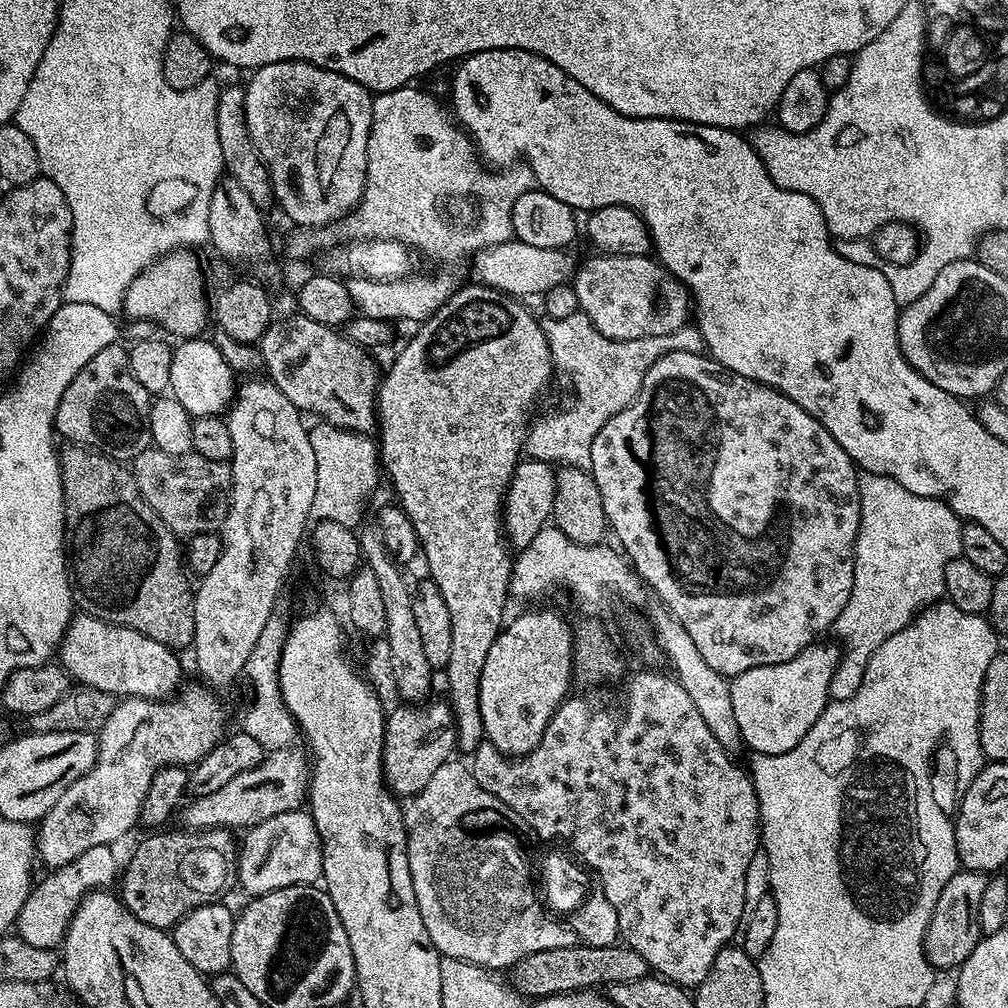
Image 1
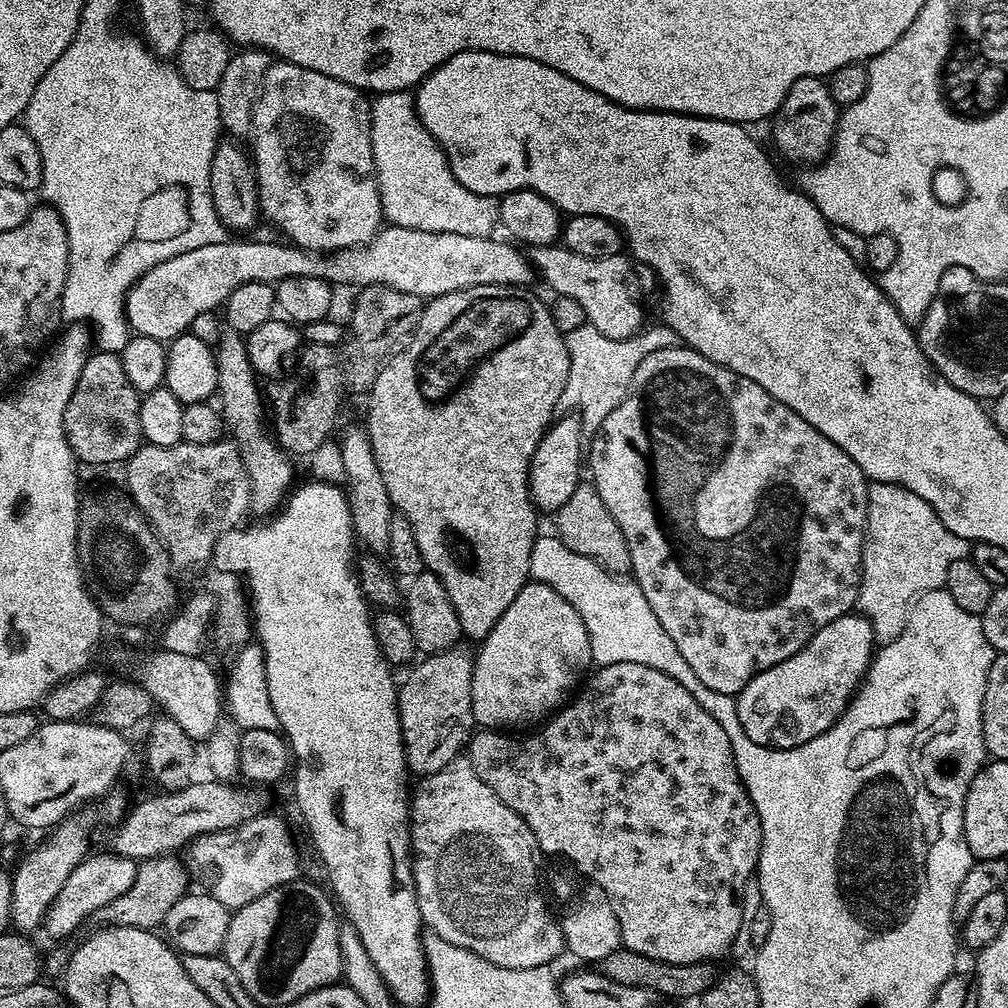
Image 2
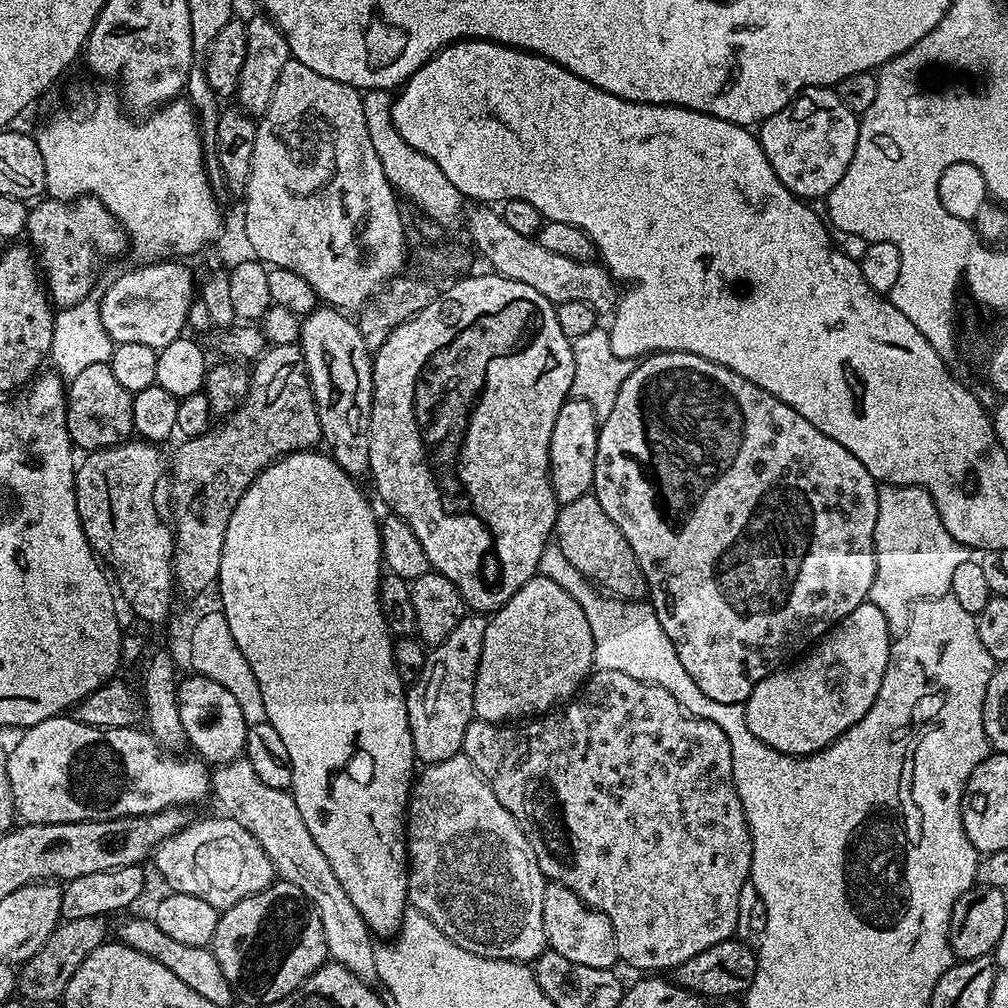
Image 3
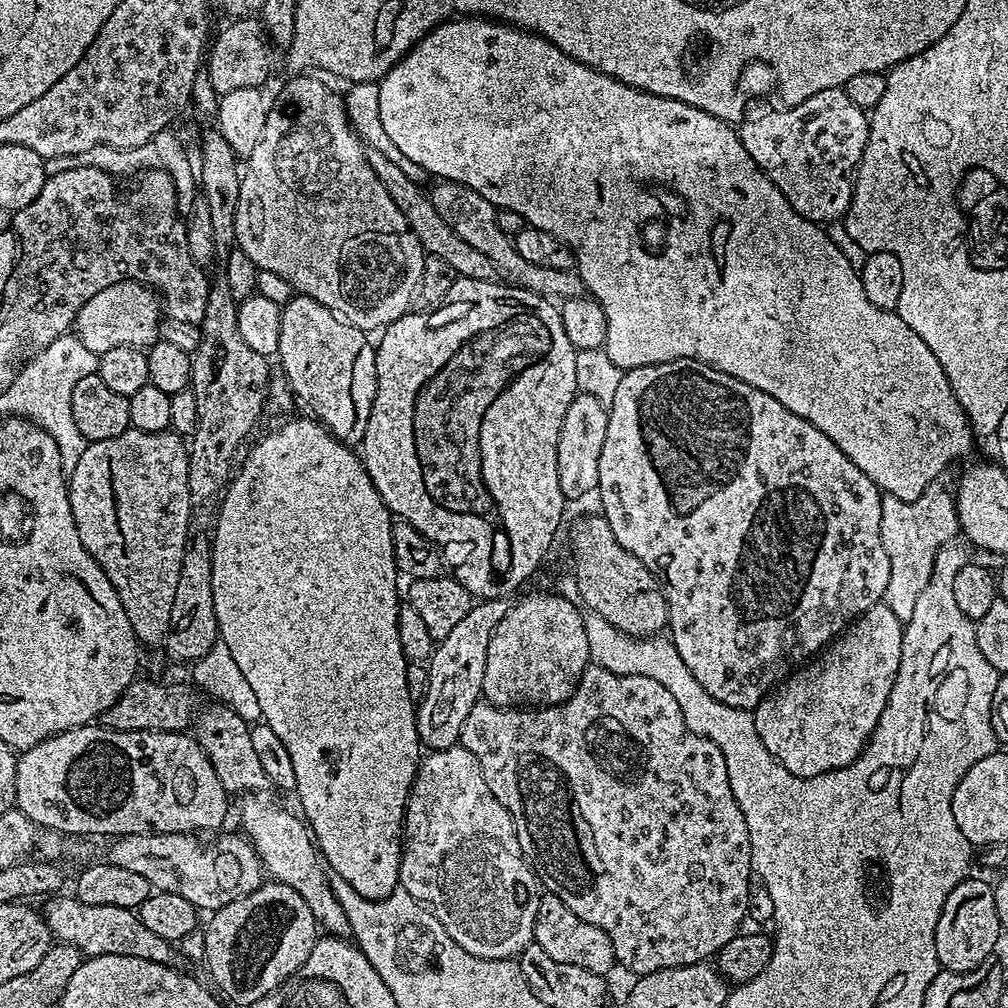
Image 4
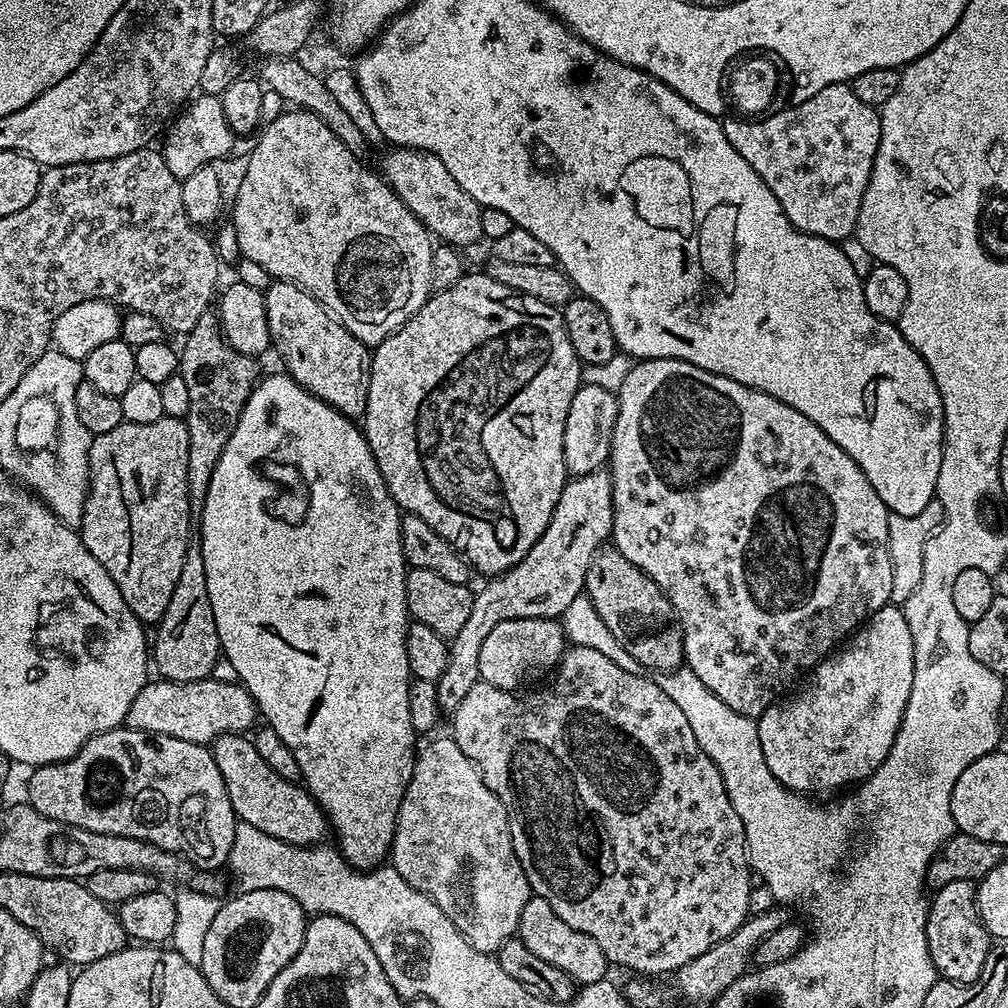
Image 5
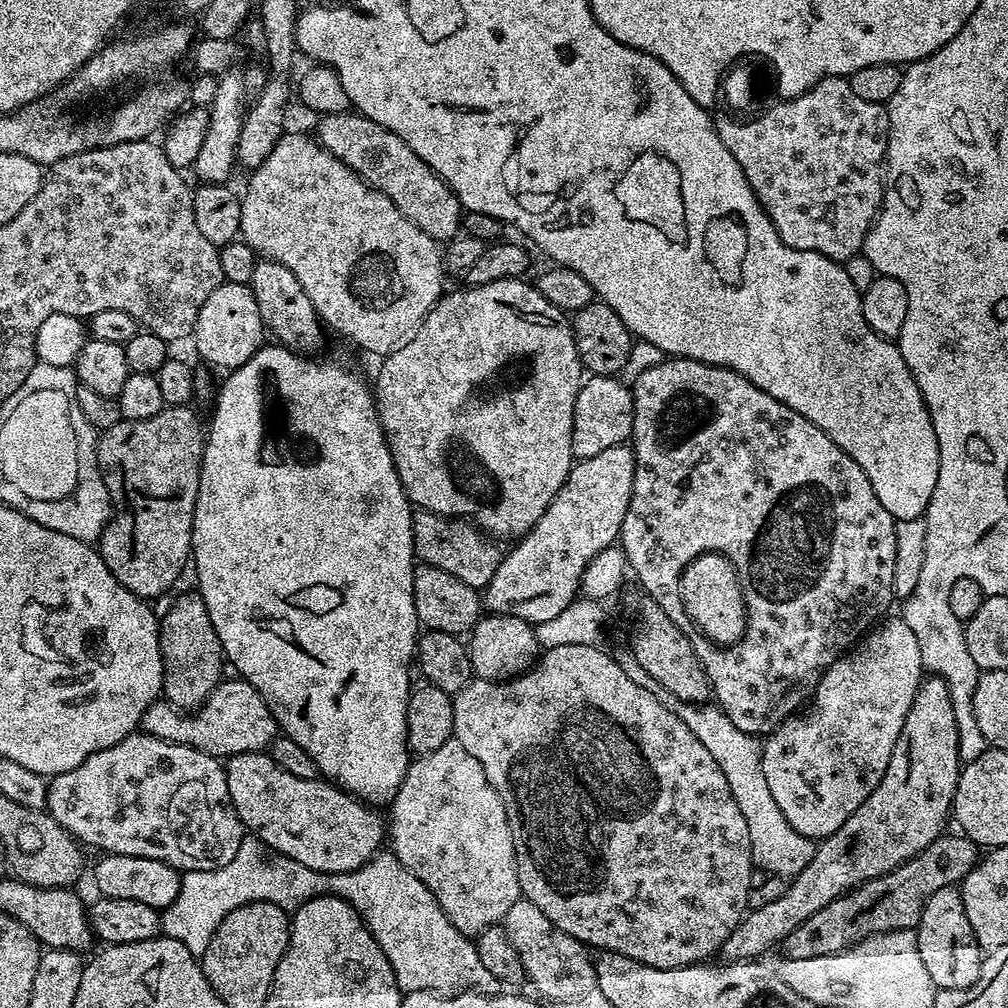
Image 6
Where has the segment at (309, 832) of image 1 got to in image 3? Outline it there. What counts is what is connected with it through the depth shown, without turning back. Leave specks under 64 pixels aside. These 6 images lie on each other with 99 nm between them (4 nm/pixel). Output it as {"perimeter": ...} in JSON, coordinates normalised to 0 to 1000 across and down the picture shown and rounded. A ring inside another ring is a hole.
{"perimeter":[[[222,808],[207,813],[191,813],[180,825],[156,837],[153,853],[154,849],[155,861],[170,884],[192,887],[192,891],[219,903],[264,883],[275,872],[273,860],[257,835]]]}

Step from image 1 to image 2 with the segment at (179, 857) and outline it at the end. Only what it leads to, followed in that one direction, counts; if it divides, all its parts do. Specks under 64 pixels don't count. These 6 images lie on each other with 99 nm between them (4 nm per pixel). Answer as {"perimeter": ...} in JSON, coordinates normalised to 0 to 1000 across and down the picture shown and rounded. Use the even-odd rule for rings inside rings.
{"perimeter":[[[171,847],[163,849],[154,849],[151,853],[142,854],[136,860],[133,867],[133,875],[129,878],[129,883],[121,887],[121,891],[113,891],[109,899],[101,899],[92,907],[90,916],[95,919],[133,919],[134,921],[146,921],[155,923],[160,920],[173,895],[181,891],[188,881],[187,878],[187,869],[188,865],[182,856],[175,854],[176,850]]]}

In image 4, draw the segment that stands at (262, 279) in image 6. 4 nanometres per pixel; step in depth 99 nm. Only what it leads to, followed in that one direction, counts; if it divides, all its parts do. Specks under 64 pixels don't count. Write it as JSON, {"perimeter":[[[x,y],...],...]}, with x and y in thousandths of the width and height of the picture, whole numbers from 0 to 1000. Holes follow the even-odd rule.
{"perimeter":[[[291,293],[290,297],[279,305],[279,334],[276,335],[275,350],[276,356],[278,355],[278,361],[282,364],[280,371],[286,378],[293,396],[297,400],[299,397],[310,408],[307,410],[324,425],[332,437],[337,437],[340,440],[346,442],[360,441],[361,432],[363,431],[363,419],[367,419],[367,407],[371,403],[371,391],[373,390],[373,347],[370,338],[367,339],[365,337],[368,337],[366,330],[361,329],[358,325],[352,325],[349,321],[344,321],[338,313],[333,313],[333,311],[329,310],[323,304],[319,304],[319,300],[315,300],[307,294]]]}

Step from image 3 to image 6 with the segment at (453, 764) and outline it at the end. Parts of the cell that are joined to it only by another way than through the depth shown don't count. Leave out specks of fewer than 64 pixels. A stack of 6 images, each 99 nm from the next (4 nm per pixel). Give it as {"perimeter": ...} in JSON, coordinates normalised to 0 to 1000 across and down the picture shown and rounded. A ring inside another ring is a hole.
{"perimeter":[[[452,733],[442,735],[427,748],[413,750],[406,757],[403,772],[399,772],[399,780],[389,793],[387,805],[387,841],[392,845],[393,853],[399,855],[427,887],[431,887],[442,911],[446,911],[458,928],[471,931],[478,923],[496,917],[502,903],[518,891],[510,835],[498,792],[494,792],[490,780],[486,780],[474,752],[458,744]]]}

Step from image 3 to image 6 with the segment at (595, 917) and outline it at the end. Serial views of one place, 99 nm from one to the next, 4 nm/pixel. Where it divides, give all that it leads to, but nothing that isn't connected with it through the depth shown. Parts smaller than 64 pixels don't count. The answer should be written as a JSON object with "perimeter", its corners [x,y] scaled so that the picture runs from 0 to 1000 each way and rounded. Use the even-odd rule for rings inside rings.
{"perimeter":[[[519,891],[510,895],[510,899],[502,903],[498,920],[510,942],[514,942],[523,975],[528,975],[541,988],[541,993],[577,990],[577,986],[591,983],[591,957],[584,941],[565,927],[554,923],[554,919],[550,919],[530,895]]]}

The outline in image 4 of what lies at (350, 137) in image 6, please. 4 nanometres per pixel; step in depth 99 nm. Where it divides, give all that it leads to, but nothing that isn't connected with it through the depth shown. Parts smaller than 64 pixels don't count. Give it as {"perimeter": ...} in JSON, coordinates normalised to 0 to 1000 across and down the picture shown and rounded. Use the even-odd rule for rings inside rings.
{"perimeter":[[[448,179],[439,180],[434,184],[434,187],[427,190],[431,208],[435,208],[435,212],[438,212],[442,224],[446,224],[450,228],[450,232],[454,232],[454,236],[466,240],[466,244],[470,244],[470,248],[482,252],[482,256],[486,256],[486,260],[490,260],[497,275],[506,279],[511,285],[524,286],[536,294],[551,296],[556,300],[580,293],[581,287],[574,270],[546,268],[543,264],[532,264],[530,260],[522,260],[522,256],[518,256],[518,252],[514,252],[509,235],[494,228],[492,219],[494,208],[486,200],[482,200],[482,196],[478,196],[478,192],[466,188],[466,185],[461,183],[451,183]]]}

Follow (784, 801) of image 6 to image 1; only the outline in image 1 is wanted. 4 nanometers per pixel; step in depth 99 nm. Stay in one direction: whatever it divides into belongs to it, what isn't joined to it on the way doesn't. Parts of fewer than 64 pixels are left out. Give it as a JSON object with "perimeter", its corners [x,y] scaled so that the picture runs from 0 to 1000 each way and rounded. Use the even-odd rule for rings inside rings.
{"perimeter":[[[817,638],[802,639],[780,657],[752,661],[725,672],[724,700],[728,700],[728,713],[732,715],[734,733],[739,743],[746,742],[747,747],[755,746],[761,750],[780,748],[780,744],[788,744],[788,740],[792,740],[792,736],[800,732],[804,720],[812,716],[812,712],[823,697],[823,673],[827,673],[829,660],[835,650],[834,644],[828,638]]]}

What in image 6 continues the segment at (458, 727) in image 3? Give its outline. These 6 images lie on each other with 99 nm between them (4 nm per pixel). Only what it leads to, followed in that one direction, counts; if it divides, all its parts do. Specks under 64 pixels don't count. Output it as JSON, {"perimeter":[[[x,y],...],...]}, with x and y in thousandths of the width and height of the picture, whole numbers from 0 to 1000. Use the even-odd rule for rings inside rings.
{"perimeter":[[[622,439],[609,442],[605,446],[597,446],[597,450],[589,450],[589,454],[581,454],[580,456],[571,456],[568,459],[565,470],[562,474],[562,478],[558,478],[558,486],[554,486],[554,490],[550,490],[550,494],[546,498],[546,502],[542,506],[542,510],[538,510],[538,514],[534,514],[534,518],[524,527],[523,532],[517,532],[515,536],[507,541],[508,544],[499,549],[496,554],[494,565],[490,565],[490,573],[486,573],[483,583],[478,587],[478,599],[485,608],[494,611],[509,611],[510,613],[520,614],[529,620],[538,617],[546,617],[546,613],[554,613],[554,609],[558,609],[558,605],[562,605],[562,601],[568,599],[572,594],[575,584],[575,574],[581,565],[581,562],[594,548],[601,544],[608,543],[614,537],[615,527],[617,526],[617,518],[621,514],[621,502],[625,502],[625,490],[629,486],[629,466],[631,465],[631,452],[627,449],[626,443]]]}

